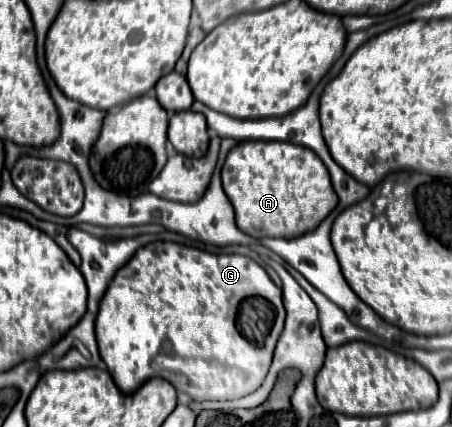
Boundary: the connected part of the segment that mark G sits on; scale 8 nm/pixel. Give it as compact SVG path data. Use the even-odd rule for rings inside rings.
M154 241L154 243L148 243L146 247L138 249L134 253L134 257L114 275L106 295L100 301L100 311L96 315L96 341L98 341L100 357L104 359L106 367L108 367L108 373L114 377L114 383L118 385L118 389L122 393L134 393L134 389L138 389L144 381L150 379L148 375L160 375L162 379L170 381L178 391L184 391L190 399L196 399L196 401L204 401L204 399L210 399L210 401L238 399L238 397L244 397L244 395L252 393L254 389L258 389L262 385L262 381L264 381L264 377L270 369L270 363L272 363L272 351L274 351L278 333L270 335L270 331L268 331L270 323L272 323L270 319L274 319L274 305L270 301L282 301L282 291L274 285L274 281L268 277L268 273L254 259L244 257L244 255L212 255L212 253L200 251L196 247L186 247L186 245L178 245L178 243L170 243L170 241ZM236 311L238 311L238 327L240 327L240 333L244 337L238 333L236 323L234 323ZM264 339L266 339L266 345L262 345L262 347L256 345L256 343L250 343L250 341L264 341Z

